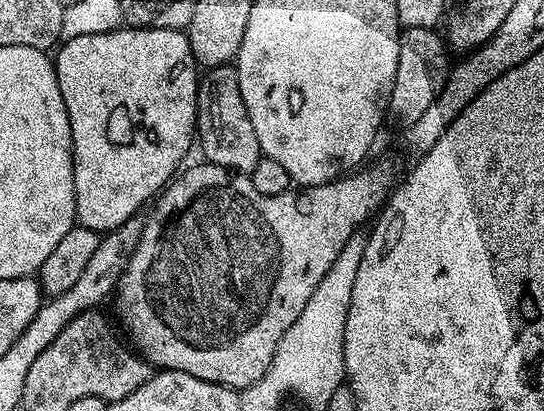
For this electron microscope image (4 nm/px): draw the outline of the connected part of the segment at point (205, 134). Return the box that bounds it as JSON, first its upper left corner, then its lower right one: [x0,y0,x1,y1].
[195,65,263,173]

